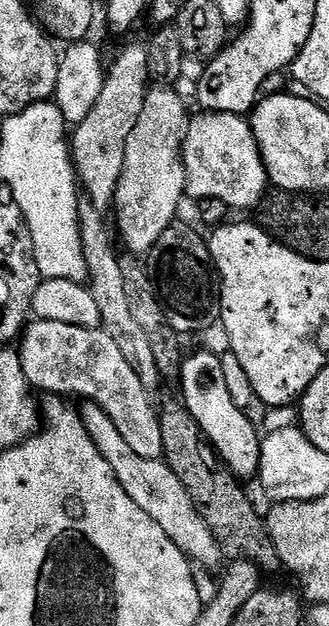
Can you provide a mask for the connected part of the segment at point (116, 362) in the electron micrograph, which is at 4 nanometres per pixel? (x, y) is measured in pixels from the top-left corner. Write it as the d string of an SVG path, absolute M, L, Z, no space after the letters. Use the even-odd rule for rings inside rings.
M33 319L19 337L18 351L22 368L33 389L61 398L78 396L80 400L101 406L134 454L155 460L163 457L161 420L153 395L142 384L136 384L137 374L103 328L83 328L69 326L67 322Z

